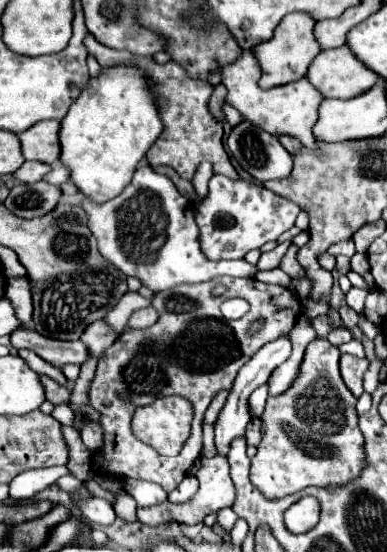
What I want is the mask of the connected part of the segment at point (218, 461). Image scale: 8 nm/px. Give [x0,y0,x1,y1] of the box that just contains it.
[137,455,235,525]

